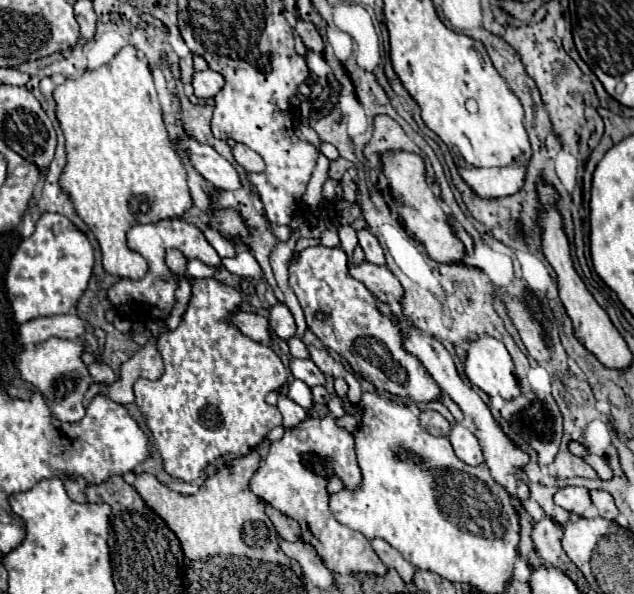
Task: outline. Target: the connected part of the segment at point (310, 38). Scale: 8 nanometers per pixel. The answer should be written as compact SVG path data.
M298 20L298 24L296 24L296 28L294 28L294 30L302 36L302 40L304 40L304 44L306 44L306 48L308 48L308 50L324 52L324 40L322 40L322 36L320 36L318 28L316 28L312 22Z

